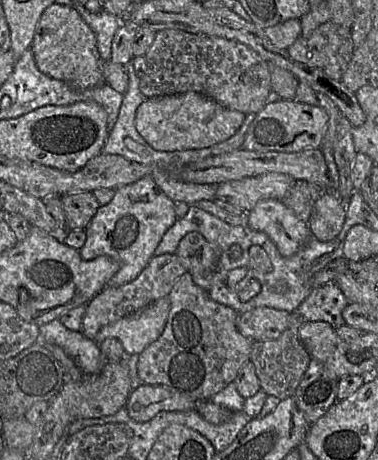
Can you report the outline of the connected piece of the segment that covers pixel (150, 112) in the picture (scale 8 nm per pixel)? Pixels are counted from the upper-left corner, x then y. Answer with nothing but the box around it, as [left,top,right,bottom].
[135,92,245,151]

